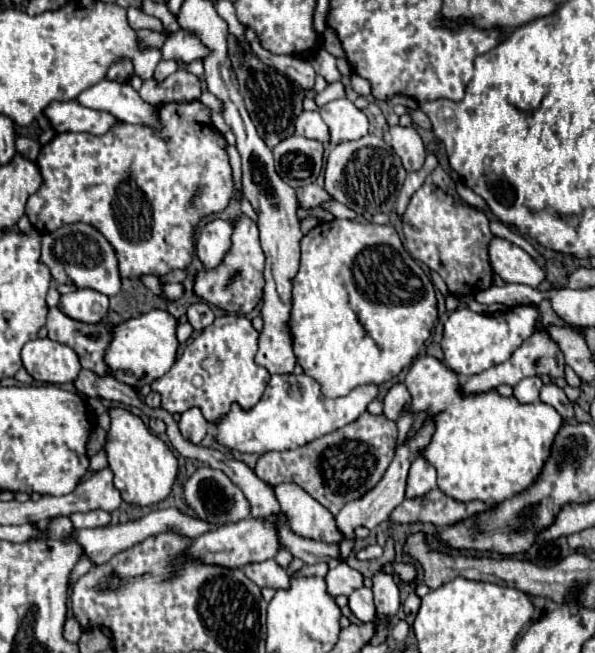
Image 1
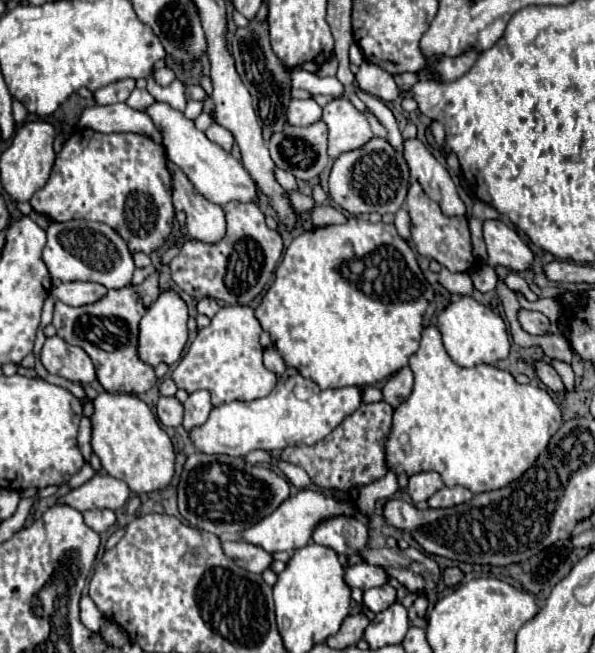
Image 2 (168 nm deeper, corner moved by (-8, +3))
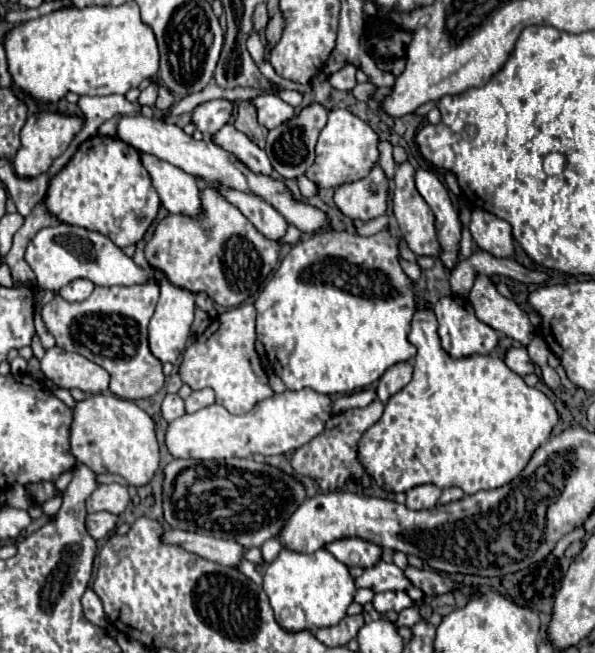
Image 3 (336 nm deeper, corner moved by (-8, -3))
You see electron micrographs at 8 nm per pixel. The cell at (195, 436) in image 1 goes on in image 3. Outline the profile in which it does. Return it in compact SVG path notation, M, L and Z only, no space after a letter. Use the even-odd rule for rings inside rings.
M204 388L204 390L192 392L186 398L186 412L194 414L196 410L202 410L202 408L206 408L210 404L214 404L214 390L212 388Z

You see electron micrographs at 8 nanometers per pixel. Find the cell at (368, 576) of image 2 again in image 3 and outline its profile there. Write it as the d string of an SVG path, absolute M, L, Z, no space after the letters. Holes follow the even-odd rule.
M378 562L372 568L366 568L360 578L356 578L356 586L370 588L372 592L388 592L388 590L406 590L410 582L396 564Z

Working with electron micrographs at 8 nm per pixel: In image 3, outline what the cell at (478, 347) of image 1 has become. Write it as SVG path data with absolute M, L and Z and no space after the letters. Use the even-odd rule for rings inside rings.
M458 296L440 298L434 306L434 312L438 318L438 336L442 340L442 348L452 358L470 358L474 354L486 356L492 354L492 350L498 346L498 332L476 318L476 312L472 310L472 304L466 298Z

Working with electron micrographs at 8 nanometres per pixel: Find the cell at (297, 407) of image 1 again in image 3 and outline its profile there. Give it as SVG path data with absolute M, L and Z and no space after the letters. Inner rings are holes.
M314 390L274 394L258 402L246 414L230 414L224 406L212 404L196 414L184 414L168 424L166 446L174 458L196 460L222 460L222 458L252 458L254 454L288 454L308 444L312 438L324 432L324 426L332 414L334 398L316 394Z

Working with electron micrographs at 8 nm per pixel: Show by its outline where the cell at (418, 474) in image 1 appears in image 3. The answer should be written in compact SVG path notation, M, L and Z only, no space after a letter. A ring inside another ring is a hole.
M422 484L422 486L416 486L412 490L406 492L408 500L406 500L406 506L412 508L412 510L424 510L424 508L434 508L438 498L440 498L442 490L434 484Z

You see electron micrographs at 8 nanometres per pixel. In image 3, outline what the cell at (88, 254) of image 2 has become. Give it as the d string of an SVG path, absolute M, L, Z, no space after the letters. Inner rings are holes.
M70 224L42 228L30 240L24 258L34 270L38 286L44 290L60 290L76 278L86 278L96 286L132 286L152 280L152 272L136 266L108 236Z

